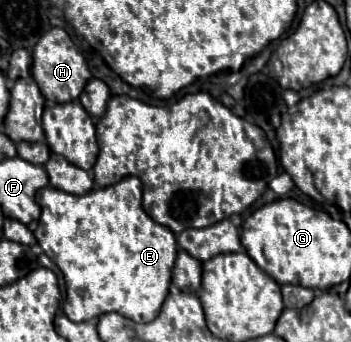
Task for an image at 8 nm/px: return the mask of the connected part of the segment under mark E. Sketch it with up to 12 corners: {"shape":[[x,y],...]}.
{"shape":[[139,177],[37,193],[63,311],[157,317],[177,241]]}

